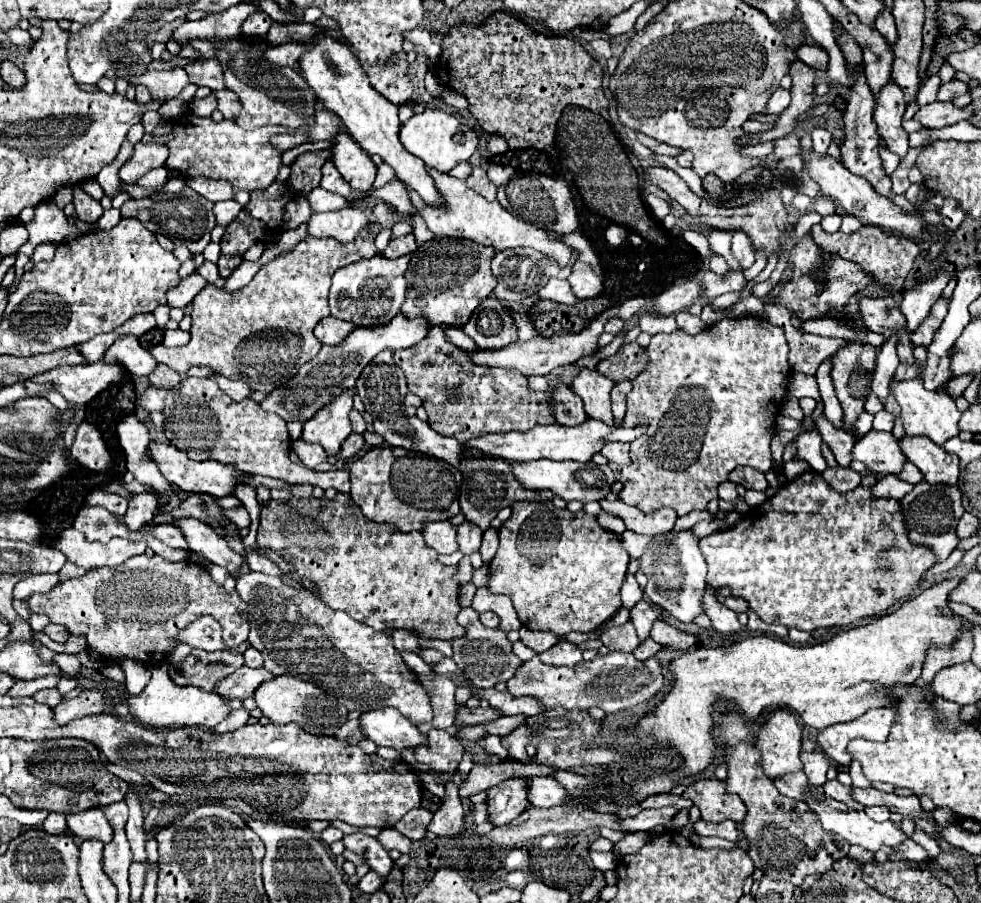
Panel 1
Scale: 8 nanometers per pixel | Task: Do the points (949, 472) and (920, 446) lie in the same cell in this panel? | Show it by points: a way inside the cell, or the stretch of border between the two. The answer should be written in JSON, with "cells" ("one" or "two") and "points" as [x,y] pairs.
{"cells":"one","points":[[936,468]]}

